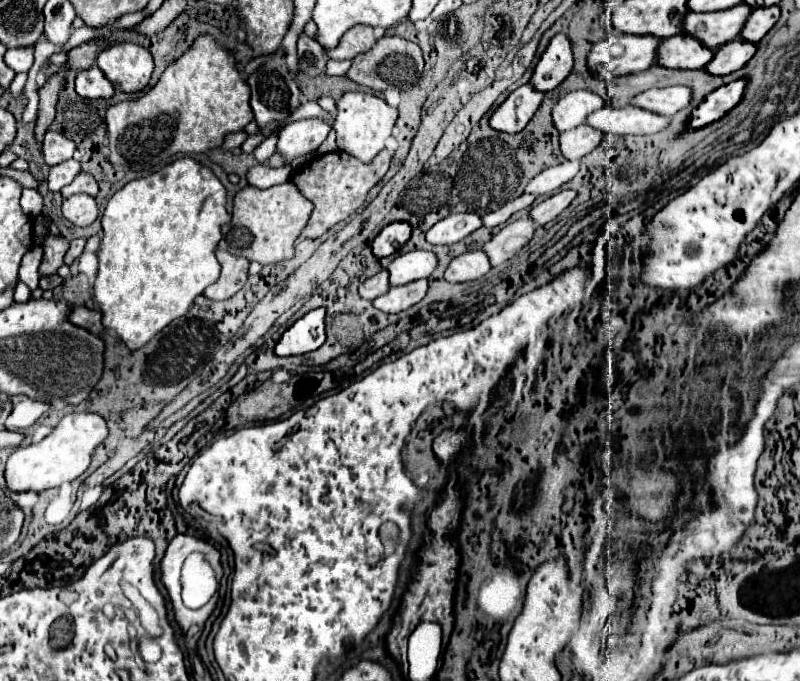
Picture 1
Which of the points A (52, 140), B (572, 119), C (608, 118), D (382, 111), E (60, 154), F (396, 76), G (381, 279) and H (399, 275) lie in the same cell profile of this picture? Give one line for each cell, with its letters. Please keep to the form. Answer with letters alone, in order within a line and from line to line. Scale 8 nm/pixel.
A E
B
C
D
F
G
H

